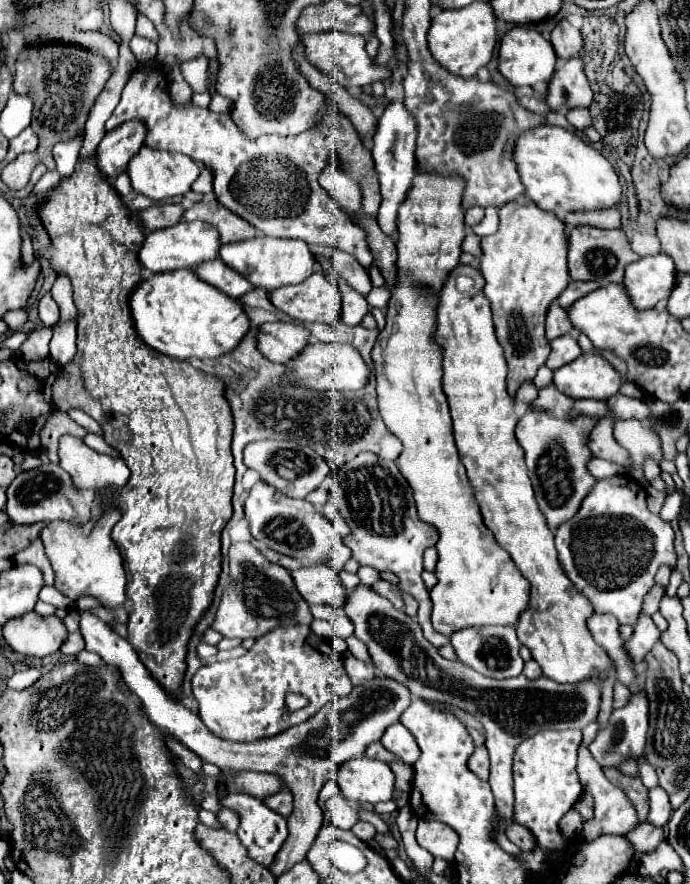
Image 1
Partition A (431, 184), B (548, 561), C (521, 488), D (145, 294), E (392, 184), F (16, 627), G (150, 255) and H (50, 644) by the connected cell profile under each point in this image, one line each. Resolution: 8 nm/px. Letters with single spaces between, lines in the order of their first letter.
A
B C
D
E
F H
G

